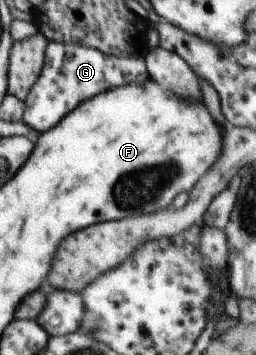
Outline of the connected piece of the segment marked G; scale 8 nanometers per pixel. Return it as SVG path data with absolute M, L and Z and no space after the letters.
M51 40L45 50L44 66L40 76L25 100L23 123L38 134L53 129L78 105L114 87L129 84L142 85L149 79L145 67L145 51L122 56L108 56L98 49Z

